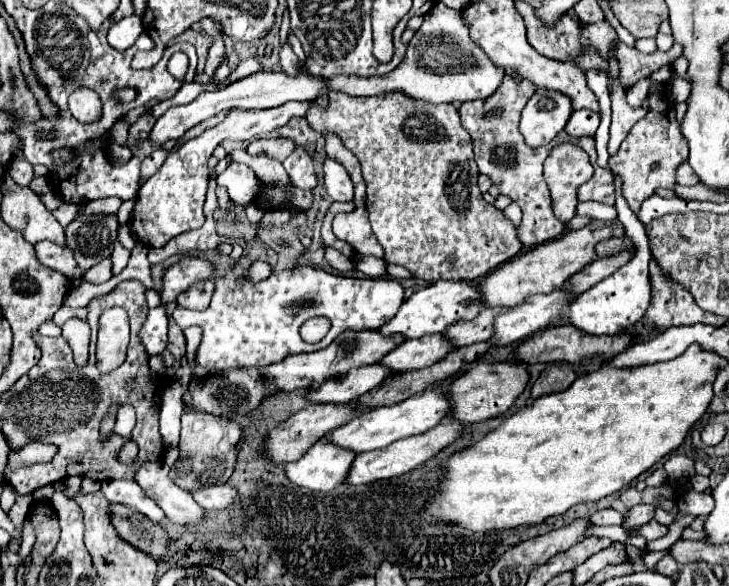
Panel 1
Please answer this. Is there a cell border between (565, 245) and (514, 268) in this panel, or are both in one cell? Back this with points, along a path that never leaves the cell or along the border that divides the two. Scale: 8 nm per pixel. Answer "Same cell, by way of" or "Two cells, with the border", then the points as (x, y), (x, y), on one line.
Same cell, by way of (520, 264)

